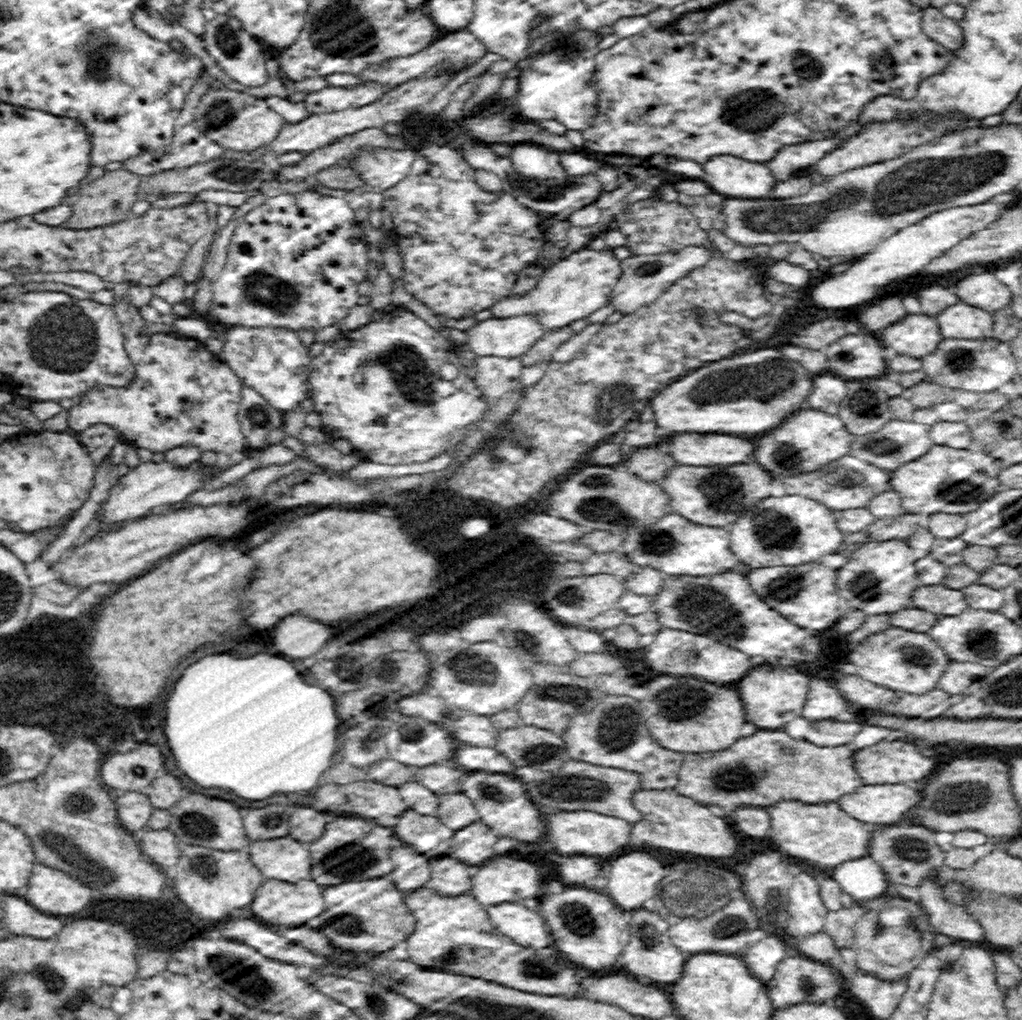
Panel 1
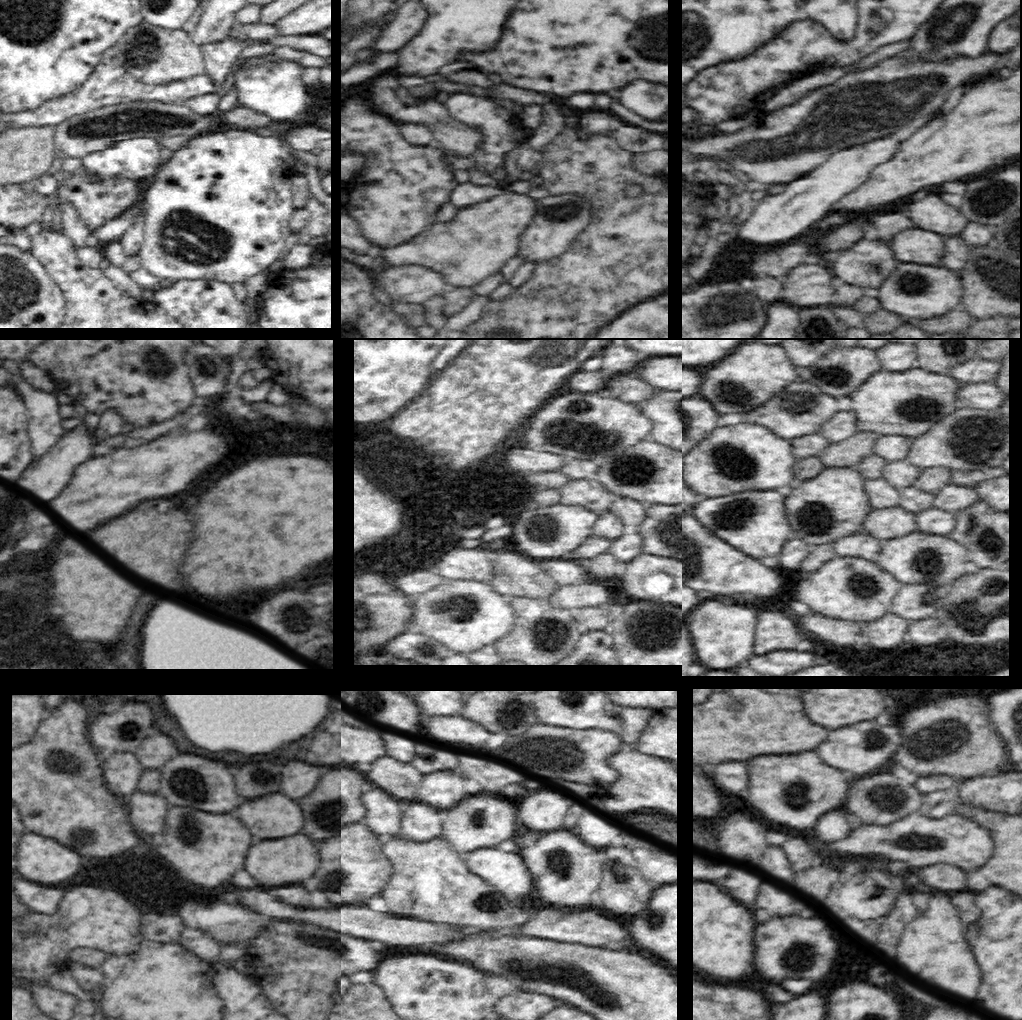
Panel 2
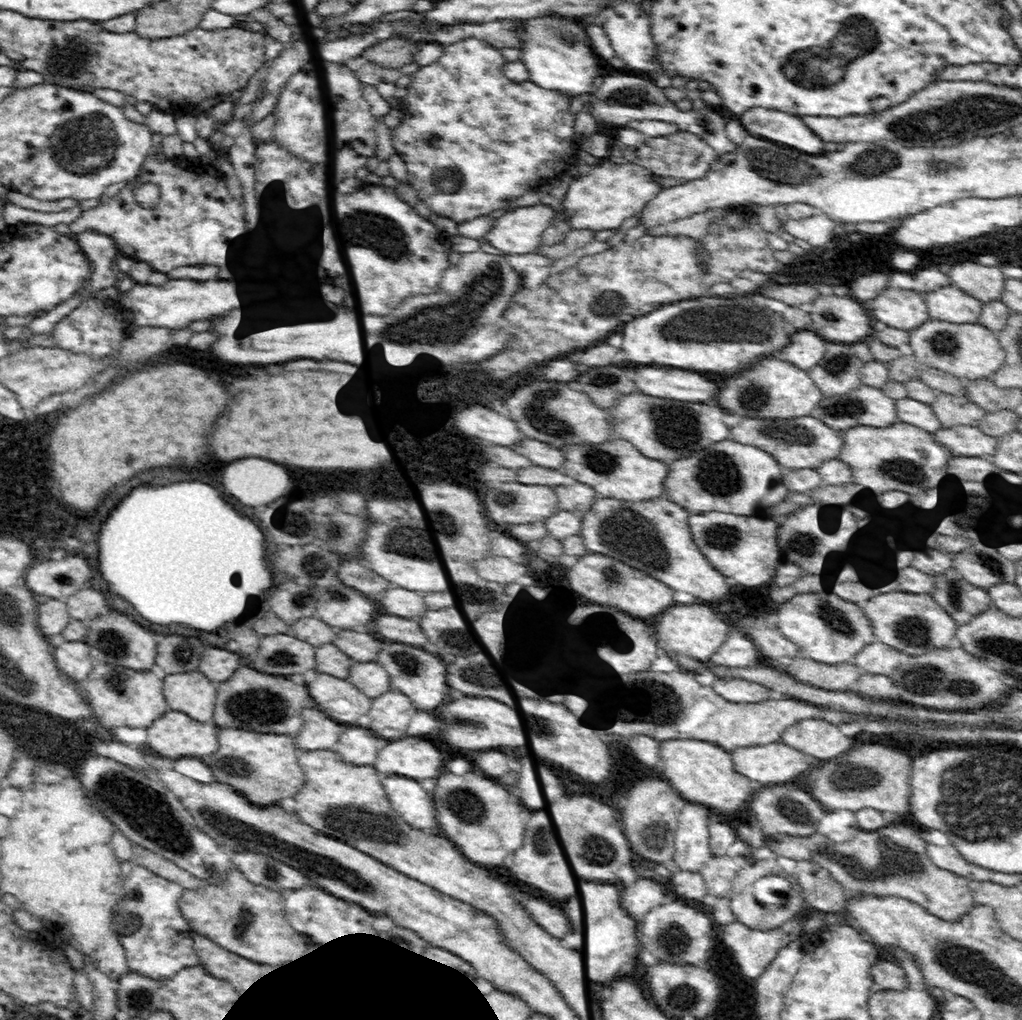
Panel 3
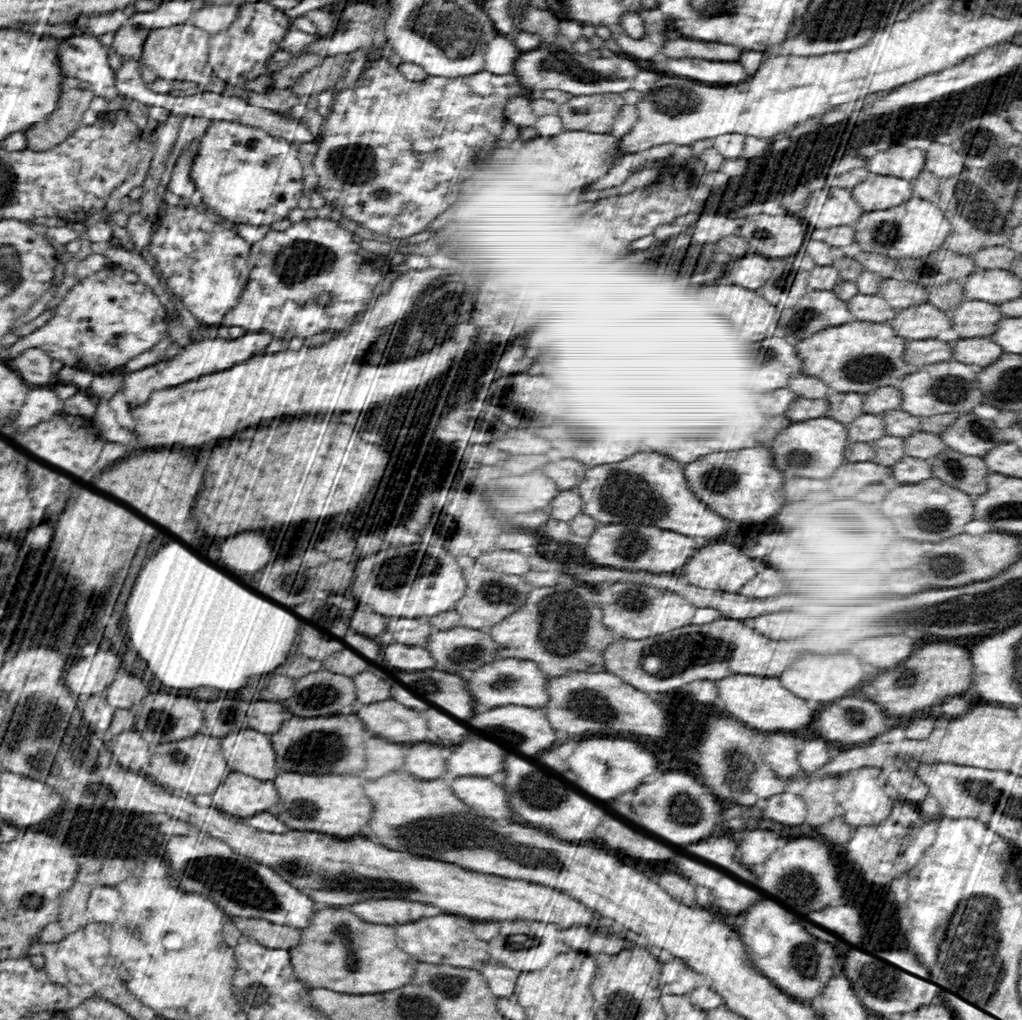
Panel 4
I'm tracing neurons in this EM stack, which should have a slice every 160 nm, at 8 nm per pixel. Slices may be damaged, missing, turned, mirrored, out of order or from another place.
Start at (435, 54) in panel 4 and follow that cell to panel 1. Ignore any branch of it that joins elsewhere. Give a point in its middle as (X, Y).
(535, 162)

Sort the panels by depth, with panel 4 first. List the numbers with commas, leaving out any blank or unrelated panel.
4, 3, 1, 2

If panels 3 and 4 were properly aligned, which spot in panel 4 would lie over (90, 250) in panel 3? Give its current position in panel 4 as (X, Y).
(35, 374)

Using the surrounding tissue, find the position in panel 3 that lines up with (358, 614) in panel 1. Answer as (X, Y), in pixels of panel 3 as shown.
(325, 475)

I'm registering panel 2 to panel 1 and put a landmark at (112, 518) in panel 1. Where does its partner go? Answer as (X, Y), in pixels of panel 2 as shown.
(46, 476)

